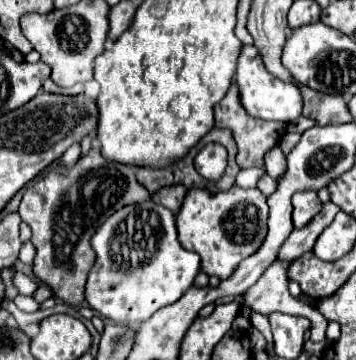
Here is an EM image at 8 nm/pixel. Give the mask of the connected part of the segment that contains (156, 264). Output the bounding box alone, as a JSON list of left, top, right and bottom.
[87,200,199,324]

